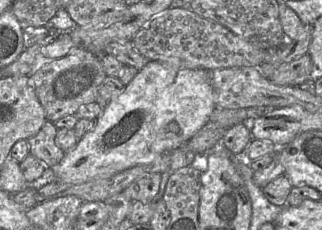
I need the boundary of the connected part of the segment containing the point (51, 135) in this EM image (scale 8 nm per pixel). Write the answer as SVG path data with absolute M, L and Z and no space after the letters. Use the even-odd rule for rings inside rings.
M46 120L39 132L27 140L29 154L40 159L46 169L57 165L65 156L65 152L55 143L57 130L54 122Z

